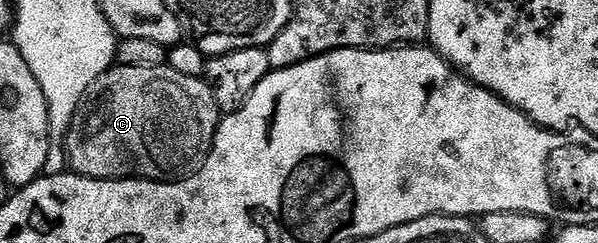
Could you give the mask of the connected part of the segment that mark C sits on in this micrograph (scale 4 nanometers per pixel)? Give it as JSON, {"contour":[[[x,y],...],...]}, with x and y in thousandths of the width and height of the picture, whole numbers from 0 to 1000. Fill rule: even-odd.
{"contour":[[[191,267],[157,333],[149,379],[142,387],[142,412],[132,432],[132,449],[115,519],[115,539],[109,551],[105,593],[109,654],[122,683],[117,687],[120,716],[137,720],[147,737],[224,733],[254,737],[258,753],[294,753],[299,737],[314,737],[343,675],[353,630],[353,597],[360,580],[363,519],[370,510],[371,486],[373,465],[363,440],[360,399],[341,321],[306,317],[306,300],[293,300],[293,284],[286,284],[281,267],[269,267],[269,276],[201,276],[201,267]]]}

